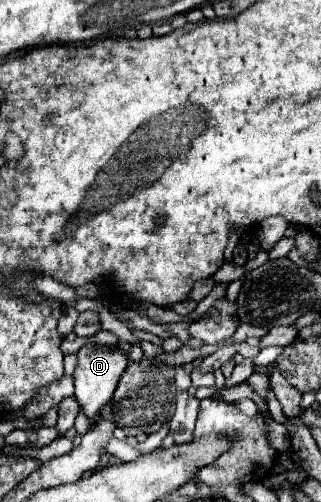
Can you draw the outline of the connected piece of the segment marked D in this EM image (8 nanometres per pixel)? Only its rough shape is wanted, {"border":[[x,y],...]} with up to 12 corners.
{"border":[[87,342],[77,352],[75,398],[93,420],[129,358]]}

